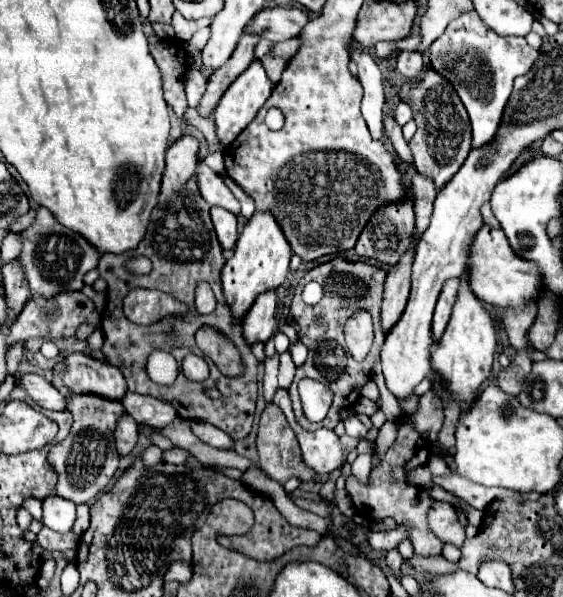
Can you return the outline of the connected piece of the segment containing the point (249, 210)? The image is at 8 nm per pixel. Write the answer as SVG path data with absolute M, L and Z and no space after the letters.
M224 174L222 178L224 178L226 186L232 190L232 194L240 200L240 204L242 204L242 214L244 214L246 218L250 218L250 216L254 214L254 210L256 210L254 200L252 200L252 198L250 198L250 196L248 196L248 194L246 194L246 192L244 192L244 190L242 190L242 188L240 188L240 186L230 178L230 176L226 176L226 174Z

